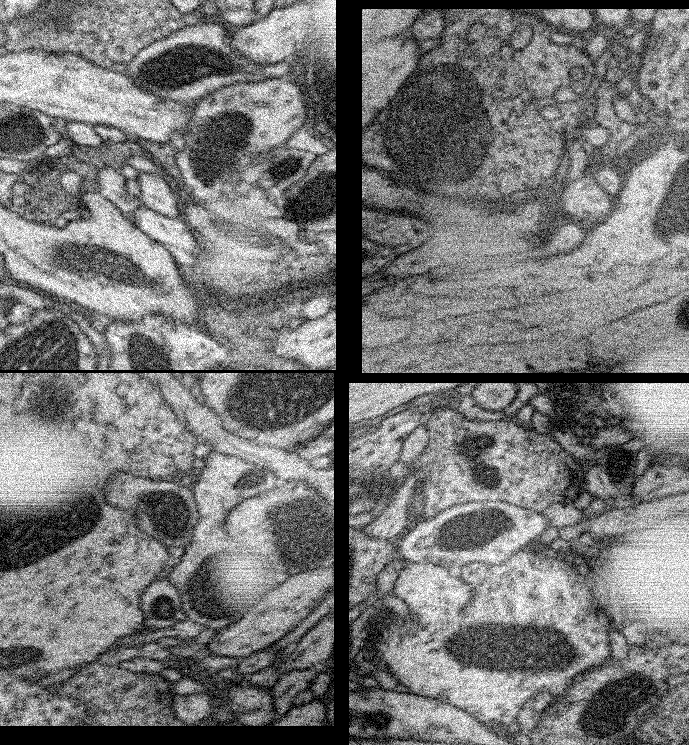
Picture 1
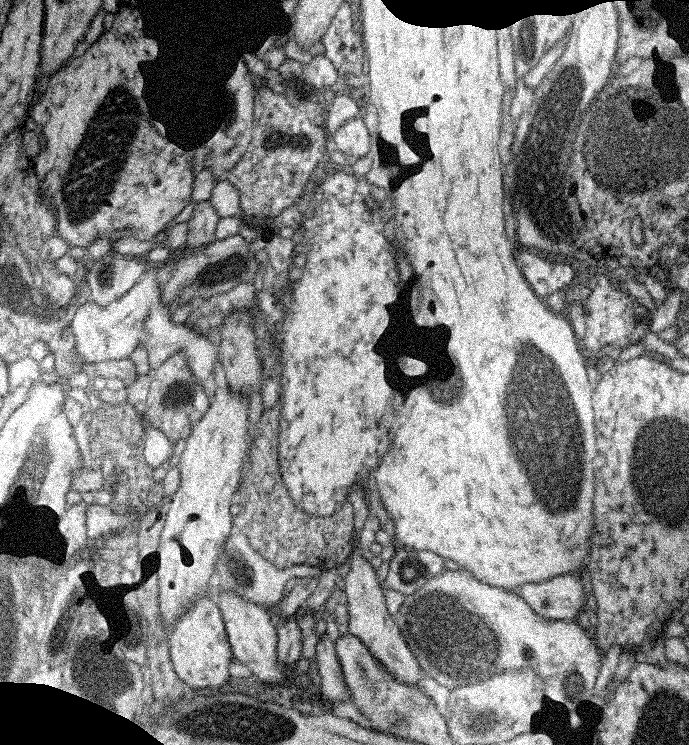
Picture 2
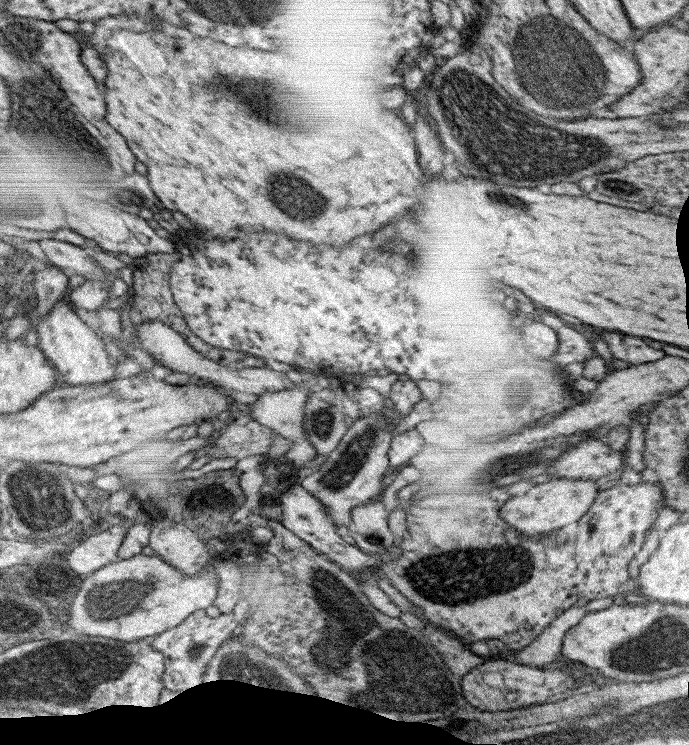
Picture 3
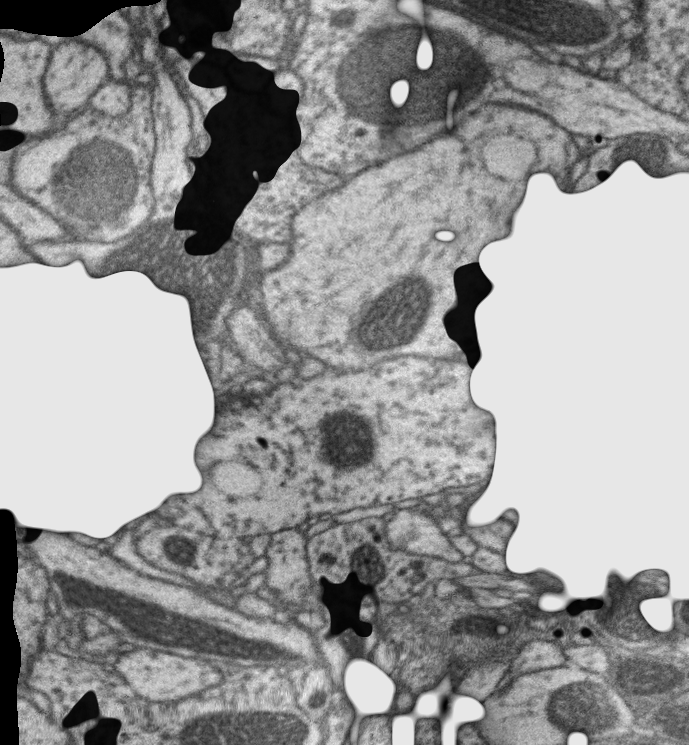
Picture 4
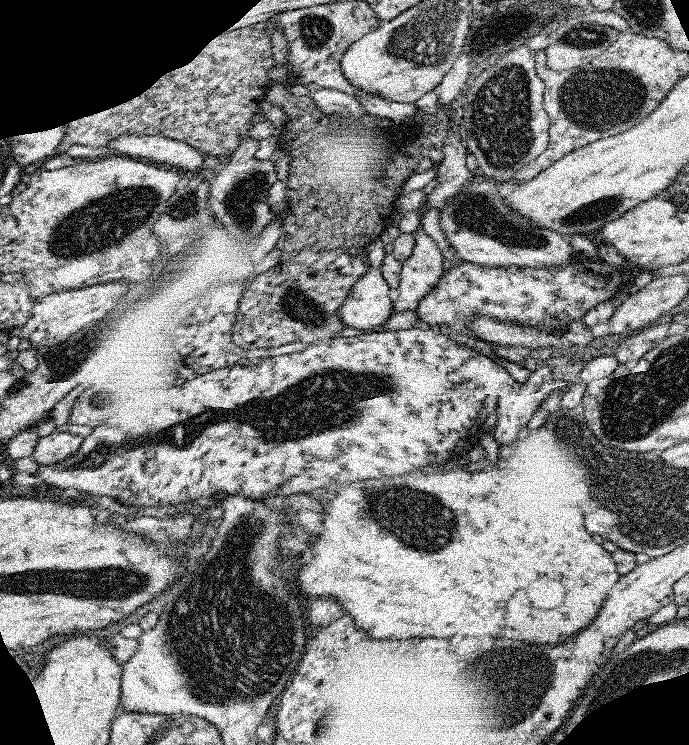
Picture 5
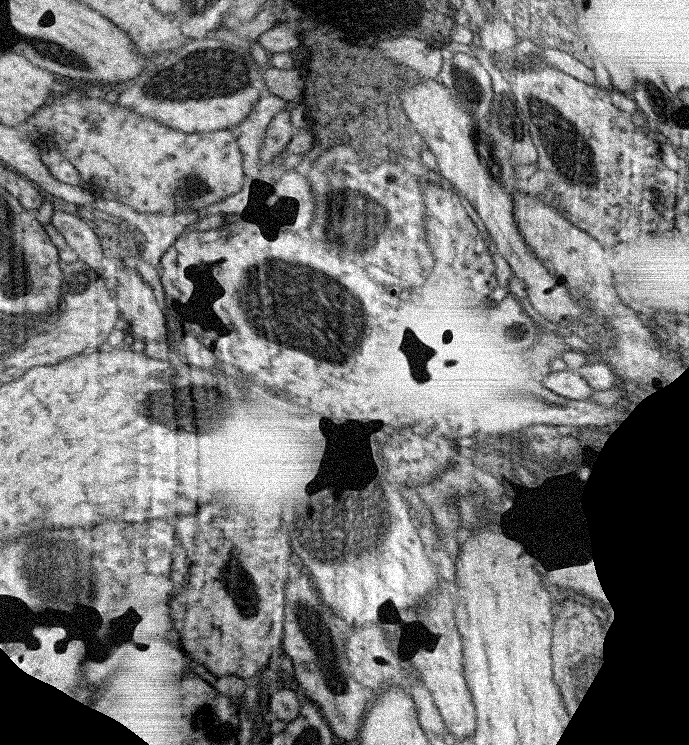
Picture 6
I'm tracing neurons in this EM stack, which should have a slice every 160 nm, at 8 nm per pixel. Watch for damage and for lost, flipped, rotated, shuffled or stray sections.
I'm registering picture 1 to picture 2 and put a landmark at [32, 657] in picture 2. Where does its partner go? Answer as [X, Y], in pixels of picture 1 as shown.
[321, 269]

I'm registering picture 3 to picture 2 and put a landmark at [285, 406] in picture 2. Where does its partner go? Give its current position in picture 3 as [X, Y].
[263, 346]

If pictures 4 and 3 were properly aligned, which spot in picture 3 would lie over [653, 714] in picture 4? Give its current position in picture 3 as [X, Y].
[36, 624]

